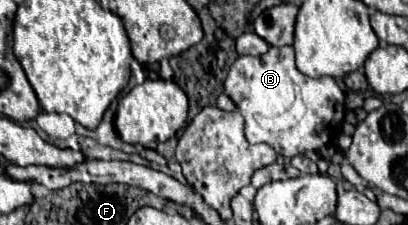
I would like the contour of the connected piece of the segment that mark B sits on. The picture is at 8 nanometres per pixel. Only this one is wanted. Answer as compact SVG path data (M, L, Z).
M271 46L265 56L239 56L225 80L225 94L237 104L245 118L245 136L249 144L269 144L277 154L293 158L305 150L319 150L329 144L345 120L345 96L329 76L309 78L295 66L295 50L291 46Z

